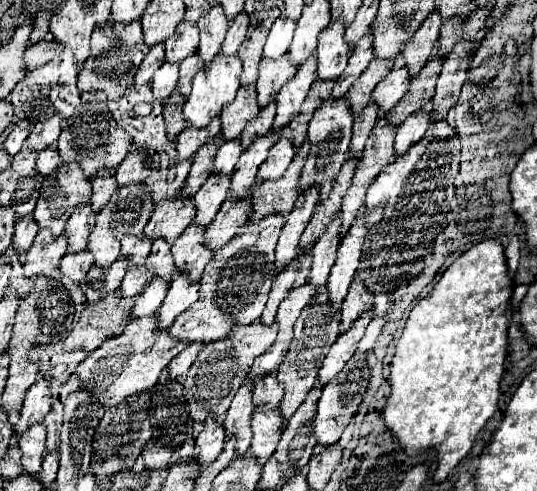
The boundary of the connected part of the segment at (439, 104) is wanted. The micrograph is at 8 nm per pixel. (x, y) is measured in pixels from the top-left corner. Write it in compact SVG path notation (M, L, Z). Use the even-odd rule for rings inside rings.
M461 41L443 59L443 69L437 79L437 91L435 91L435 97L431 99L431 111L429 111L431 127L437 121L443 121L451 111L451 107L455 105L461 93L461 87L465 83L465 71L469 69L469 59L473 49L475 49L473 41Z

